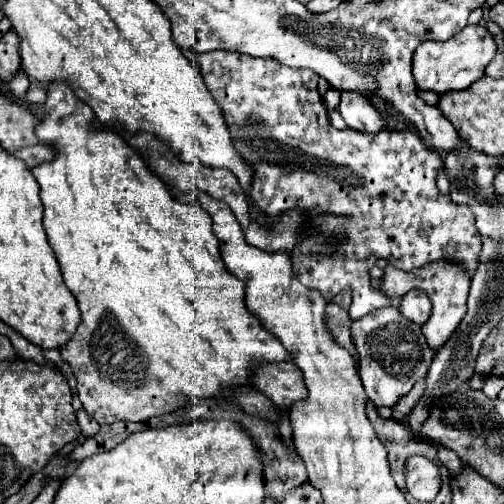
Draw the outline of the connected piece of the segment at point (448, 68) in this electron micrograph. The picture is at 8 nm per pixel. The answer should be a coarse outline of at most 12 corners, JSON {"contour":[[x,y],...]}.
{"contour":[[481,24],[413,56],[421,90],[445,94],[485,76],[497,46]]}

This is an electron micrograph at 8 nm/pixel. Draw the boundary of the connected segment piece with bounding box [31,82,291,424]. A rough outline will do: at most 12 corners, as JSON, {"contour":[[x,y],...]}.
{"contour":[[69,82],[31,174],[99,424],[291,354],[211,216]]}

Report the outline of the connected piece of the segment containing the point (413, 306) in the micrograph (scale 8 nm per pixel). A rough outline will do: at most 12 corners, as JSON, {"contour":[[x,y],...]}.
{"contour":[[409,290],[399,312],[423,324],[431,314],[431,302],[423,290]]}

